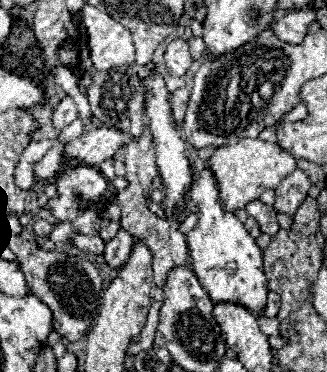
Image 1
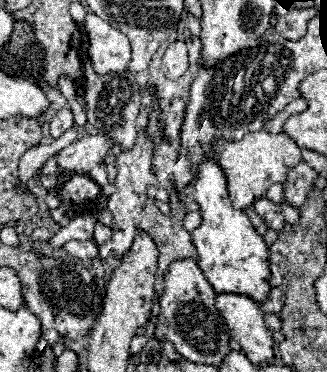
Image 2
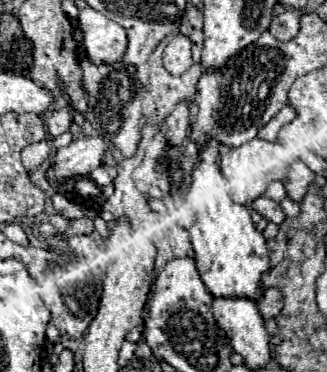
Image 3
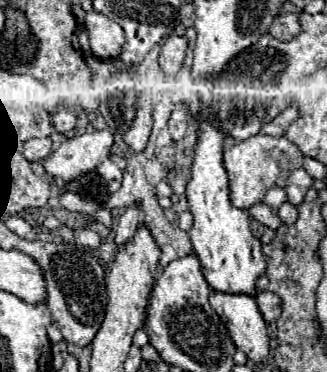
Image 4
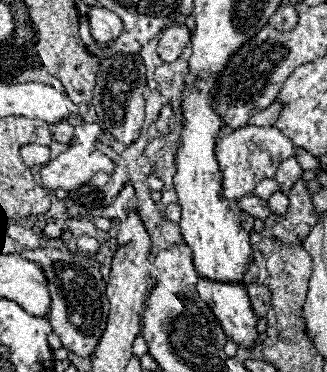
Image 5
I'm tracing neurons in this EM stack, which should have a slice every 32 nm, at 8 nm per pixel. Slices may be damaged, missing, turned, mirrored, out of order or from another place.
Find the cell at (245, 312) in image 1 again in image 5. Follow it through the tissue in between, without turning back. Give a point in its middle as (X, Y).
(229, 301)

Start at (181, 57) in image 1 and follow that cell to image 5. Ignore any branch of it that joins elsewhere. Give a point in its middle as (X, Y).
(174, 40)

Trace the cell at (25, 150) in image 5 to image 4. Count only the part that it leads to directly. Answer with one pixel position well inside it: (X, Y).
(36, 149)

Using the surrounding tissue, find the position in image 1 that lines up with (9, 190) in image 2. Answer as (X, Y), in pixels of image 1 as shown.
(11, 181)

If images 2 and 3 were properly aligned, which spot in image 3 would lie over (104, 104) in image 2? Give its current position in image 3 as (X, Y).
(102, 102)

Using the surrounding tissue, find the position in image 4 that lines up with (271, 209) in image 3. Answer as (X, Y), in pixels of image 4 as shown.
(269, 216)

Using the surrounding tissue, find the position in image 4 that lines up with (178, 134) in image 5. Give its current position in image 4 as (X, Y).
(188, 142)

